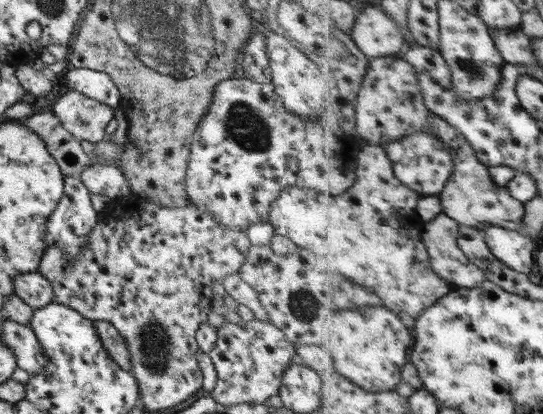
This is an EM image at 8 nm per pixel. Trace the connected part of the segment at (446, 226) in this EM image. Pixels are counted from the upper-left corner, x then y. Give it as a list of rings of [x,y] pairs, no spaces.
[[[441,213],[430,222],[426,222],[424,226],[424,238],[428,253],[432,261],[432,268],[437,275],[443,279],[449,280],[454,287],[472,288],[478,286],[487,280],[485,271],[481,267],[477,267],[461,249],[459,249],[460,223],[449,217],[445,213]]]

